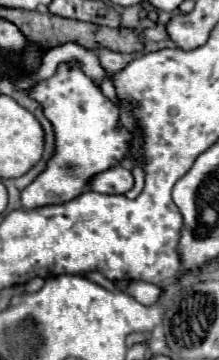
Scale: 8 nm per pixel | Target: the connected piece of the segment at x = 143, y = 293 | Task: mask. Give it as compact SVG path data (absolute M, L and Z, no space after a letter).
M132 282L132 284L126 288L126 292L128 292L130 296L134 296L138 302L146 304L146 306L154 304L154 302L158 300L158 296L160 296L160 288L154 286L154 284L148 284L148 282Z

